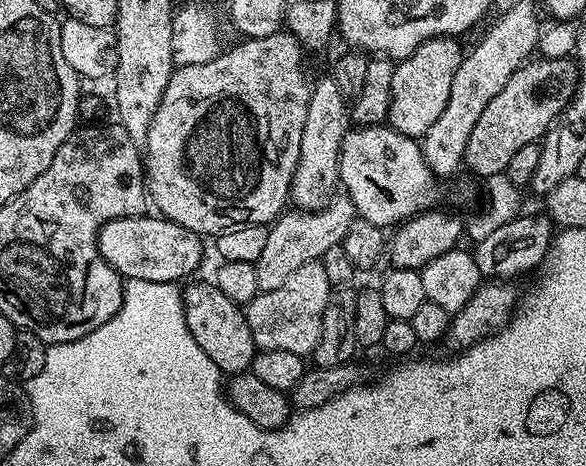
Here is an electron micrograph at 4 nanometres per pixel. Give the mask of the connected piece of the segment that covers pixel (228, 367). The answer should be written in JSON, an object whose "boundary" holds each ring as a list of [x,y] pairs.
{"boundary":[[[210,281],[194,282],[190,283],[192,286],[188,290],[182,291],[185,324],[189,332],[193,332],[193,340],[201,344],[205,356],[209,356],[209,360],[213,360],[213,364],[217,364],[217,368],[224,375],[250,371],[257,347],[253,340],[253,332],[249,332],[244,307],[229,300],[229,296],[225,296],[225,292],[218,290]]]}

